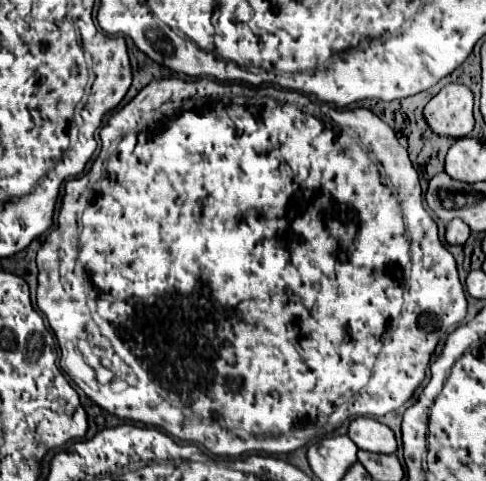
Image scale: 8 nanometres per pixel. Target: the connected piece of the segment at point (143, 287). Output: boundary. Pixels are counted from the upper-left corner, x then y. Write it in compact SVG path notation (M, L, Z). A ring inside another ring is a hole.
M167 77L153 79L125 107L115 111L99 137L103 147L97 159L89 173L81 175L79 187L75 179L65 185L57 227L49 233L37 253L37 307L45 313L59 345L63 347L65 343L77 343L87 337L91 321L87 289L91 285L93 291L97 291L99 315L115 327L117 337L131 357L123 361L129 361L139 383L123 393L99 393L95 391L98 383L96 377L92 377L94 370L80 353L67 357L65 364L70 375L79 378L75 383L89 399L121 419L153 425L181 441L195 441L214 456L239 457L247 451L291 453L315 437L289 437L289 431L307 429L313 433L325 433L329 417L337 409L341 409L343 419L357 415L379 417L407 403L423 383L431 355L441 337L461 325L467 315L467 299L459 281L455 257L441 243L437 223L423 207L419 173L411 165L407 149L399 145L393 129L367 107L335 109L327 103L313 101L307 95L281 91L277 87L253 89L243 83L221 83L215 79L185 81L179 77ZM85 187L91 187L91 201L81 197ZM321 279L325 279L325 319L329 319L329 327L321 327L321 319L317 319L317 315L321 315L321 311L317 311L317 303L321 303L321 299L317 299L317 295L321 295Z

